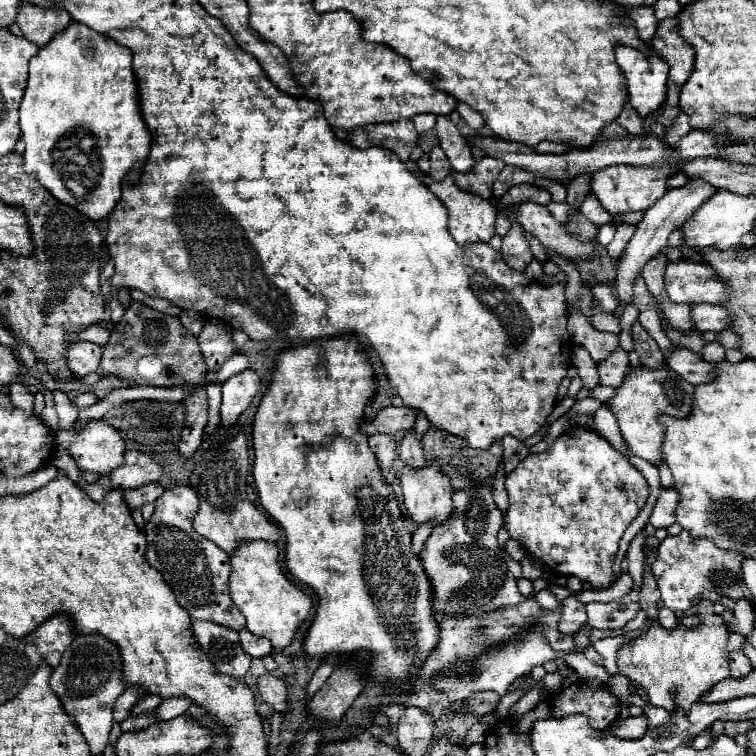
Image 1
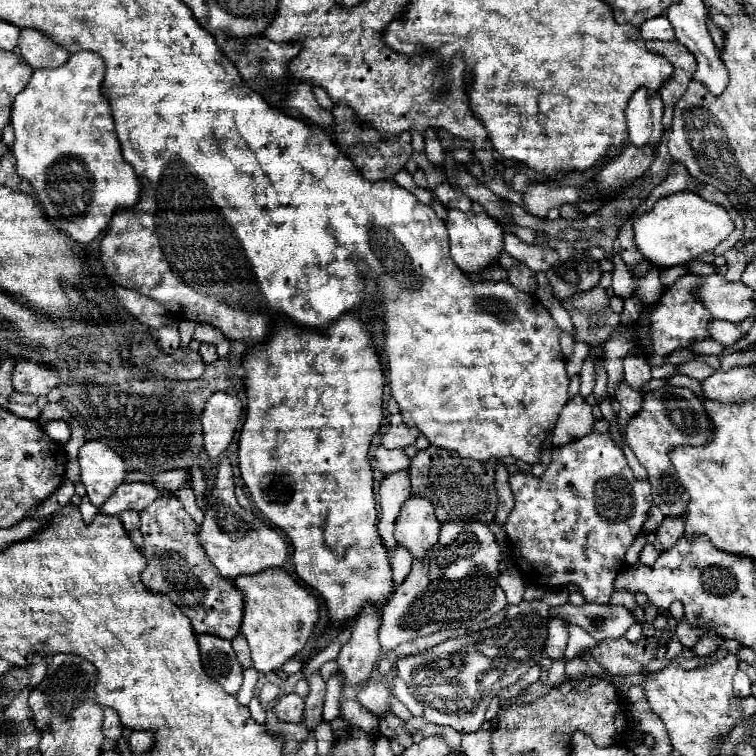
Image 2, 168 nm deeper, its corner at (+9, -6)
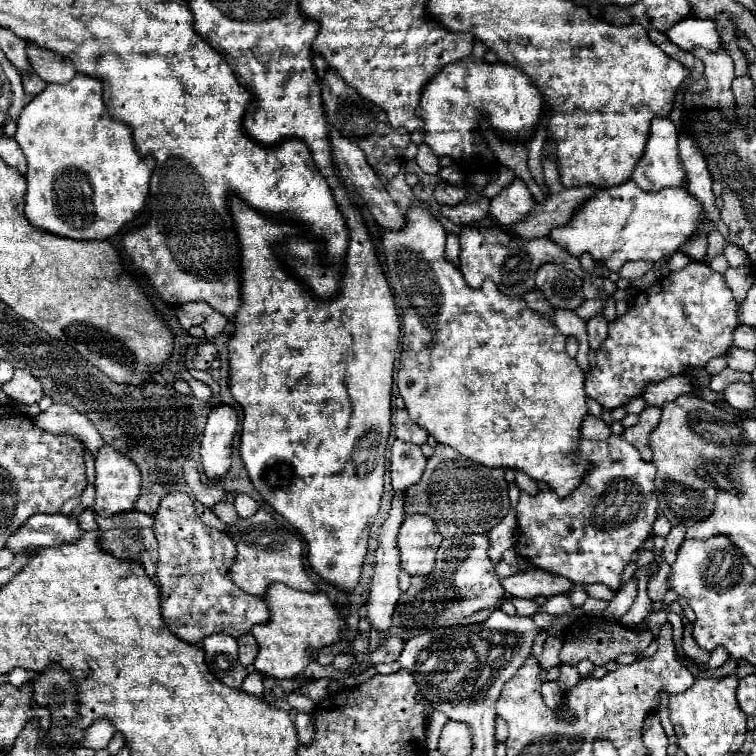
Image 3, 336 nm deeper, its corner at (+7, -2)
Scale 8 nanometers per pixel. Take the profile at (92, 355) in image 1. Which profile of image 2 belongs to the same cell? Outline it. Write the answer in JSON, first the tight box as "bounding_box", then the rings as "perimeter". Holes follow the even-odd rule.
{"bounding_box":[13,360,59,396],"perimeter":[[[17,360],[13,370],[13,388],[21,394],[33,394],[33,396],[47,396],[49,390],[59,386],[59,378],[55,370],[49,366],[39,366],[27,360]]]}

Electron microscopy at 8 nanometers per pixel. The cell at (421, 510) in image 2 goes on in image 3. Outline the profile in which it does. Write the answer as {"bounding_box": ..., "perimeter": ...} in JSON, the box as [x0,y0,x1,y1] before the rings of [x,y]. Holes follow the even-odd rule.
{"bounding_box":[399,514,443,574],"perimeter":[[[409,514],[399,530],[401,568],[413,574],[431,574],[435,552],[443,536],[435,530],[435,522],[425,514]]]}

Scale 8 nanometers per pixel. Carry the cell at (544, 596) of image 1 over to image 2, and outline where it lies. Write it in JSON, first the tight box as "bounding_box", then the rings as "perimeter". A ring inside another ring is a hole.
{"bounding_box":[395,586,569,734],"perimeter":[[[565,586],[549,590],[541,602],[525,602],[523,600],[521,604],[509,606],[505,620],[501,624],[493,626],[493,628],[477,630],[477,632],[467,634],[467,636],[449,638],[449,640],[441,642],[441,644],[447,644],[447,646],[437,644],[437,646],[433,646],[433,650],[429,650],[429,654],[427,654],[427,650],[423,650],[419,654],[411,654],[411,656],[399,658],[397,664],[395,664],[397,666],[397,674],[405,680],[405,684],[411,690],[411,694],[425,706],[425,712],[429,712],[429,724],[449,726],[449,728],[457,730],[459,734],[477,732],[483,726],[485,712],[487,712],[491,700],[499,694],[499,690],[503,690],[509,684],[515,684],[531,666],[535,666],[543,658],[545,638],[547,638],[549,608],[567,604],[567,598],[569,598],[569,592],[567,592]],[[483,646],[493,646],[493,656],[487,650],[483,650]],[[421,654],[427,654],[427,666],[421,666]],[[489,662],[491,662],[491,666],[489,666]]]}

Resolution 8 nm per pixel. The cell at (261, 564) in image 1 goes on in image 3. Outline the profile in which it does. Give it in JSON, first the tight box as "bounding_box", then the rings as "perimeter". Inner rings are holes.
{"bounding_box":[251,582,345,678],"perimeter":[[[271,582],[265,592],[265,602],[271,618],[251,630],[259,646],[259,654],[253,662],[257,672],[271,678],[295,678],[309,664],[309,654],[313,650],[341,640],[345,622],[337,616],[331,600],[323,592],[299,592],[281,582]]]}

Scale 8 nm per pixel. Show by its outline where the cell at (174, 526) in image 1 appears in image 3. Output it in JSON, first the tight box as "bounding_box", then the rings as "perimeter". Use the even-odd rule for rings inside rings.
{"bounding_box":[153,492,269,644],"perimeter":[[[175,492],[175,494],[167,494],[165,498],[161,498],[159,510],[153,514],[153,520],[155,520],[153,532],[159,544],[159,550],[157,550],[159,552],[157,582],[161,590],[159,606],[161,606],[163,620],[167,622],[167,626],[171,628],[175,636],[191,644],[199,644],[207,634],[215,634],[215,632],[225,632],[225,634],[239,638],[251,632],[251,626],[263,624],[269,620],[269,610],[267,610],[265,600],[243,592],[239,586],[231,582],[231,578],[227,578],[227,566],[231,566],[235,558],[235,544],[225,532],[209,528],[197,518],[193,502],[187,494]]]}

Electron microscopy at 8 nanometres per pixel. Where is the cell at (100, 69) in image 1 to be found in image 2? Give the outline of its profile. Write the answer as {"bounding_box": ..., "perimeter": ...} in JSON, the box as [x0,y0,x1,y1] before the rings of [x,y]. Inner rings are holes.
{"bounding_box":[11,52,141,242],"perimeter":[[[77,52],[77,54],[71,54],[69,62],[61,68],[55,68],[55,70],[35,70],[33,76],[31,76],[31,82],[25,86],[23,92],[17,94],[15,102],[13,102],[13,110],[11,110],[11,124],[15,128],[15,142],[13,142],[13,156],[17,160],[15,168],[17,168],[17,174],[21,178],[27,178],[45,210],[45,214],[49,216],[49,220],[53,220],[55,226],[59,226],[61,230],[65,230],[73,240],[77,242],[91,242],[95,240],[111,222],[113,214],[117,210],[123,210],[123,208],[131,208],[133,204],[137,204],[137,200],[141,198],[141,180],[137,178],[133,166],[129,162],[123,160],[123,154],[121,154],[121,146],[119,146],[119,140],[115,136],[115,124],[113,124],[113,118],[111,118],[111,108],[109,108],[109,102],[107,98],[101,94],[101,84],[103,84],[103,78],[105,78],[105,62],[101,56],[97,56],[95,52]]]}

